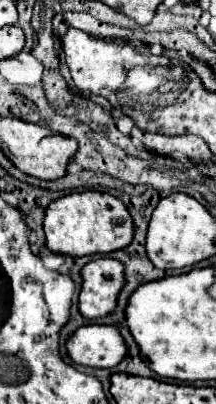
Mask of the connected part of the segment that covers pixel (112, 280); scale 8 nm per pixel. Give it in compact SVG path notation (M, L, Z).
M97 258L81 270L83 290L79 310L85 318L105 318L115 312L119 294L125 288L123 264L113 258Z

